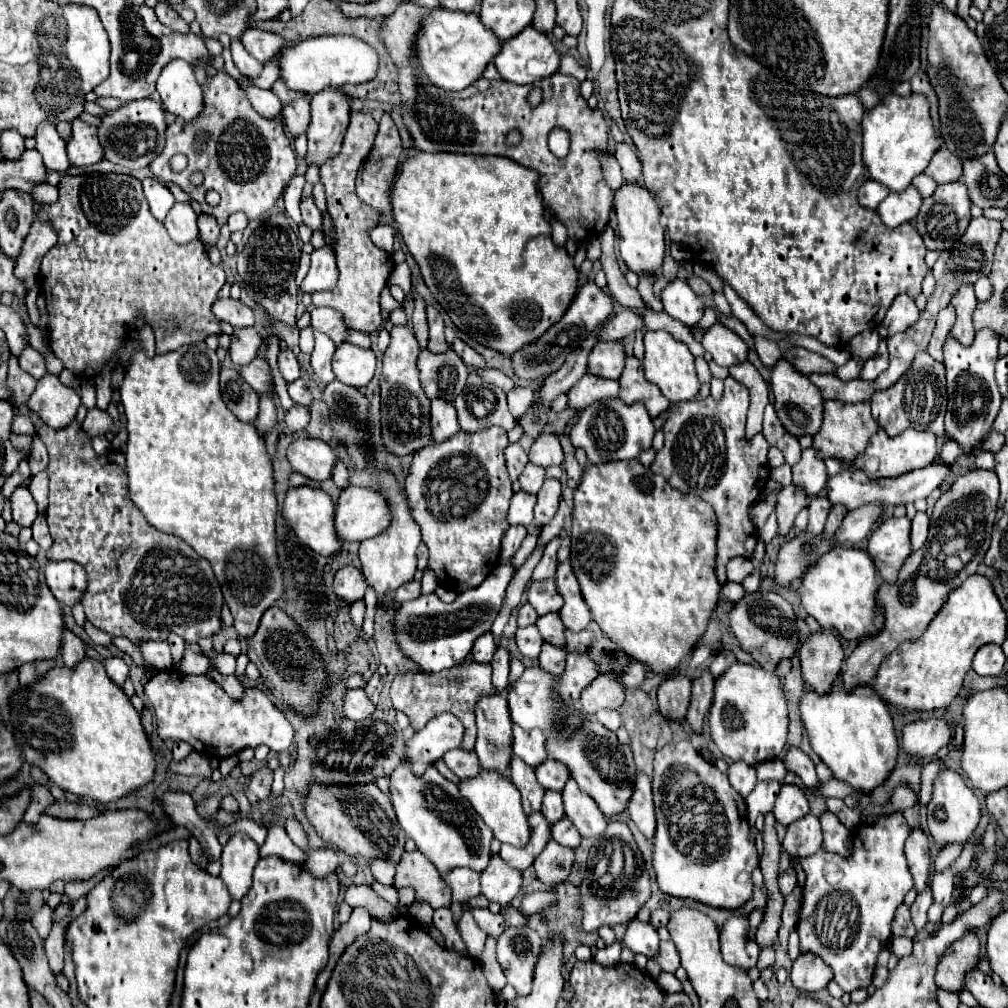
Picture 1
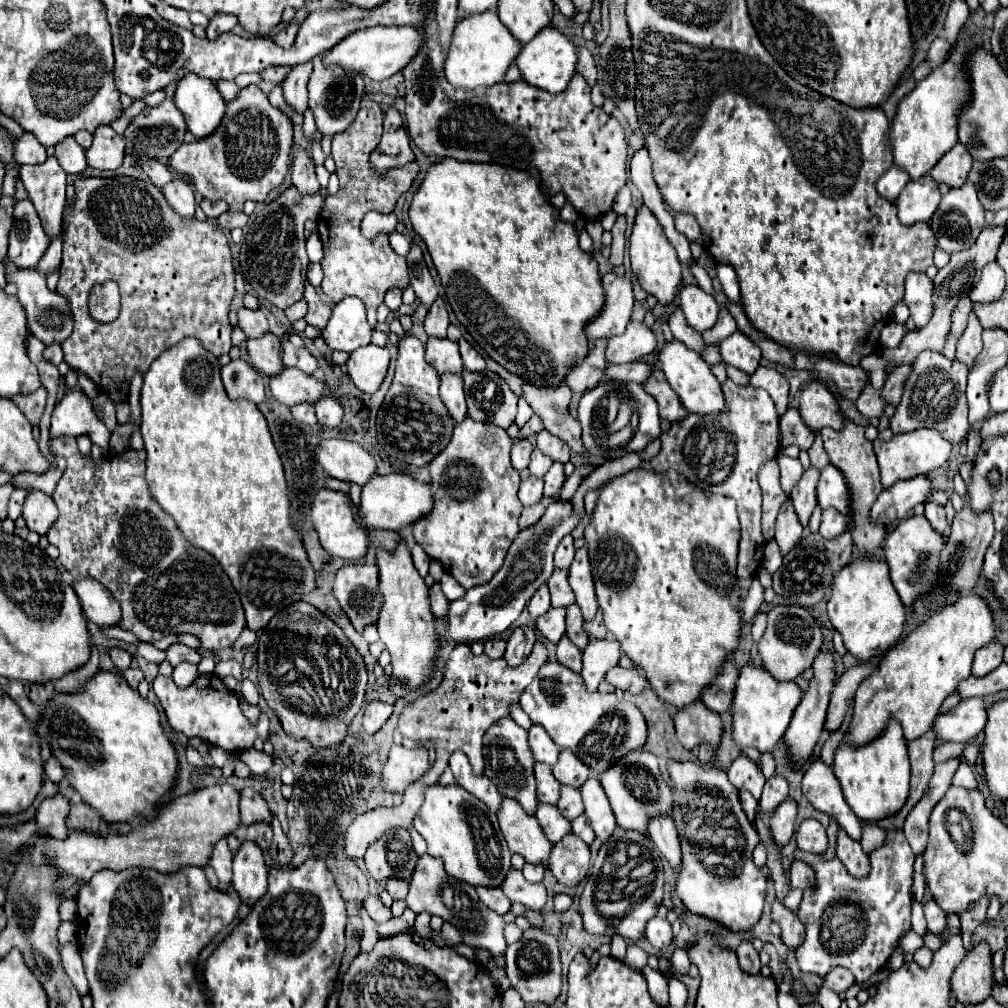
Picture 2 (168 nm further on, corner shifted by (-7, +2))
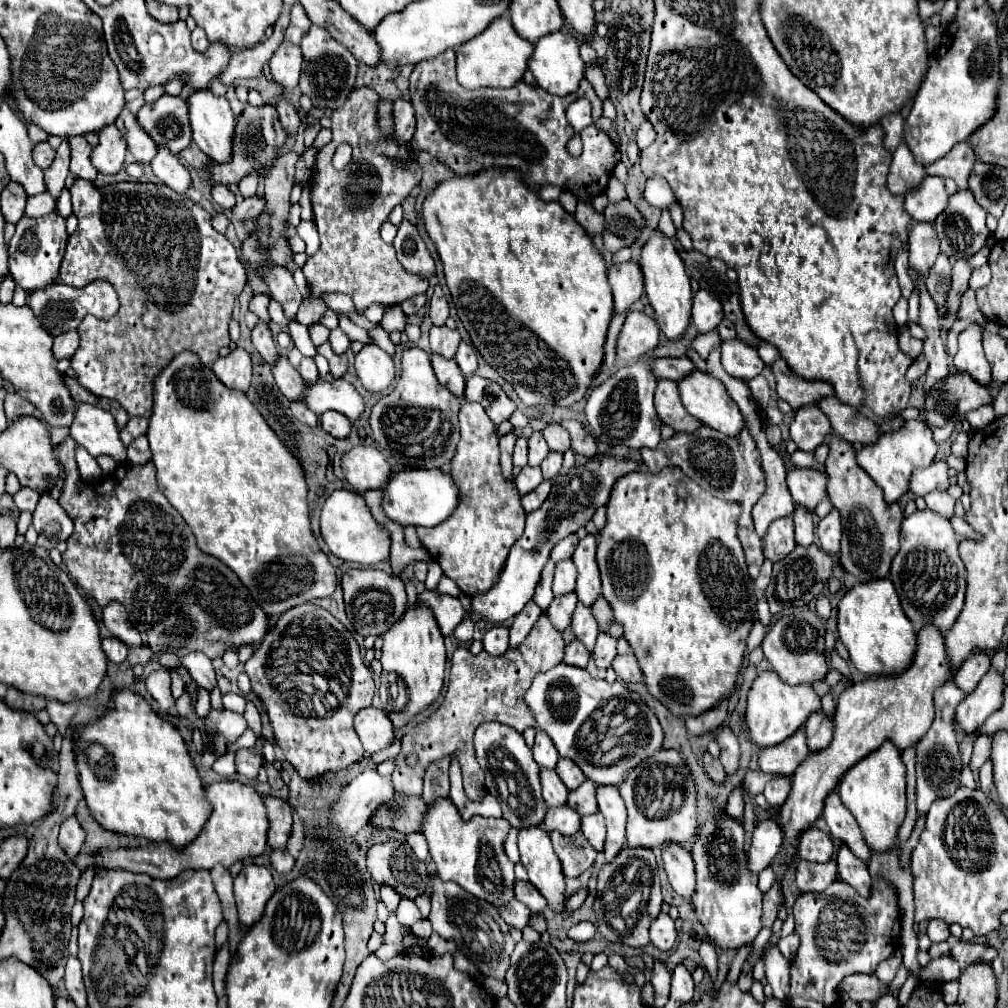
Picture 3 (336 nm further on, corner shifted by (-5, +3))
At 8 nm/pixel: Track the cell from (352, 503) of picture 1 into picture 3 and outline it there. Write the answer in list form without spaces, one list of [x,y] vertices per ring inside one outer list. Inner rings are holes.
[[[409,469],[391,475],[387,487],[387,495],[383,499],[383,509],[389,519],[401,525],[423,525],[433,527],[437,523],[443,523],[459,503],[459,487],[453,481],[451,473],[445,473],[441,469]]]

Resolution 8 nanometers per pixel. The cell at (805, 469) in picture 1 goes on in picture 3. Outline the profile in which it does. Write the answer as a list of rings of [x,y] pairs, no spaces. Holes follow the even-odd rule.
[[[797,507],[793,513],[793,521],[795,521],[795,543],[801,547],[809,547],[815,541],[813,535],[813,517],[805,507]]]

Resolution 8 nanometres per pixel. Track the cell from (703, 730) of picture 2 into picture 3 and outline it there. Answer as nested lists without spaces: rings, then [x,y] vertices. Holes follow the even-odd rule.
[[[721,727],[717,729],[717,743],[721,745],[721,763],[725,767],[727,775],[735,775],[739,771],[739,759],[741,759],[741,751],[739,751],[739,741],[733,735],[733,731],[729,727]]]

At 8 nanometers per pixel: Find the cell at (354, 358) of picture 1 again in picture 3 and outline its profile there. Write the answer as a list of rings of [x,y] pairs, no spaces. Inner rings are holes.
[[[365,345],[355,355],[355,371],[367,391],[385,391],[395,379],[393,359],[377,345]]]

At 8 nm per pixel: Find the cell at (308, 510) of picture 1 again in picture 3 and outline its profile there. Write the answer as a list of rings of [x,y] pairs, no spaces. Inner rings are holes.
[[[339,489],[333,491],[333,495],[329,495],[329,499],[321,509],[321,535],[329,551],[339,559],[359,565],[375,565],[389,559],[389,545],[391,545],[389,531],[385,533],[385,527],[373,519],[365,499],[355,491]]]

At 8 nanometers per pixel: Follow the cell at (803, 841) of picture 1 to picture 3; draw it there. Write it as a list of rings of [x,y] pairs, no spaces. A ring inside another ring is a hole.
[[[817,827],[807,829],[801,837],[799,837],[799,855],[805,861],[813,861],[813,863],[827,863],[835,853],[833,841],[827,833],[823,833]]]

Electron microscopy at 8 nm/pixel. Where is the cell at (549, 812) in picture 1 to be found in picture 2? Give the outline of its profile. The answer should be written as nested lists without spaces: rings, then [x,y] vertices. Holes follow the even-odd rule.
[[[563,786],[557,808],[563,816],[567,816],[567,820],[573,820],[575,816],[581,816],[583,814],[583,802],[581,802],[579,790],[571,788],[571,786]]]

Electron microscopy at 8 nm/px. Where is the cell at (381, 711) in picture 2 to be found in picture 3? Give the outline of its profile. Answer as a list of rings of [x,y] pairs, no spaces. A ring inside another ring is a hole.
[[[365,707],[355,715],[355,731],[367,755],[373,755],[393,741],[393,725],[383,709]]]

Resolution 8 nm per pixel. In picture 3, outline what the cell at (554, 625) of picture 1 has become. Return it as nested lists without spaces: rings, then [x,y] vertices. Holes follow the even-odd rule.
[[[577,603],[577,609],[575,609],[575,615],[573,615],[571,627],[573,627],[577,639],[583,641],[589,651],[593,651],[595,641],[597,641],[597,635],[599,635],[599,627],[597,627],[597,621],[593,617],[591,607],[585,607],[583,603]]]

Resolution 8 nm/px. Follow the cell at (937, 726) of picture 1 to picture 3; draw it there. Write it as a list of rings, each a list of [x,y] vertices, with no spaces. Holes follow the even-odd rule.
[[[991,667],[979,687],[967,695],[959,707],[957,707],[957,725],[965,731],[965,733],[973,733],[975,729],[979,729],[983,725],[983,721],[997,711],[997,707],[1001,707],[1001,695],[1003,695],[1005,683],[1003,683],[1003,675]]]

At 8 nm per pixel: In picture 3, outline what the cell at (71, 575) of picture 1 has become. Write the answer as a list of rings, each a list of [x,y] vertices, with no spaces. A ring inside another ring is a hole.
[[[109,603],[103,609],[103,625],[111,631],[111,635],[121,639],[127,647],[131,647],[131,649],[143,647],[141,633],[137,629],[133,629],[133,623],[129,621],[125,607],[121,603]]]

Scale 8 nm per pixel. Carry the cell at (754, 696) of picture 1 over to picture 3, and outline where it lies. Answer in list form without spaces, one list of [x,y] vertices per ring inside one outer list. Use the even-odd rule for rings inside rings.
[[[763,671],[757,675],[749,689],[747,697],[747,727],[751,739],[763,749],[771,745],[779,745],[787,737],[791,737],[799,727],[805,725],[811,713],[821,711],[821,697],[813,691],[811,685],[791,687],[779,679],[775,671]]]

